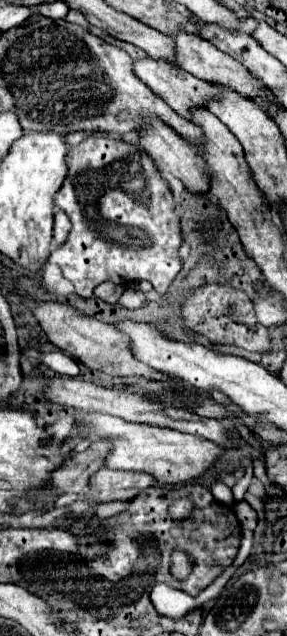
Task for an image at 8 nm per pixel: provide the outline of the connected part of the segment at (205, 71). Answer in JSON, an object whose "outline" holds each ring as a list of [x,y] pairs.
{"outline":[[[184,31],[174,35],[174,41],[178,47],[178,63],[182,69],[186,69],[194,77],[200,77],[208,83],[228,85],[228,89],[236,89],[236,93],[244,93],[244,97],[252,97],[256,101],[256,105],[264,107],[264,101],[260,101],[260,85],[264,85],[264,83],[260,79],[256,79],[248,69],[244,69],[244,65],[240,65],[236,59],[232,59],[230,55],[216,49],[210,41],[190,35],[190,33],[184,33]]]}

